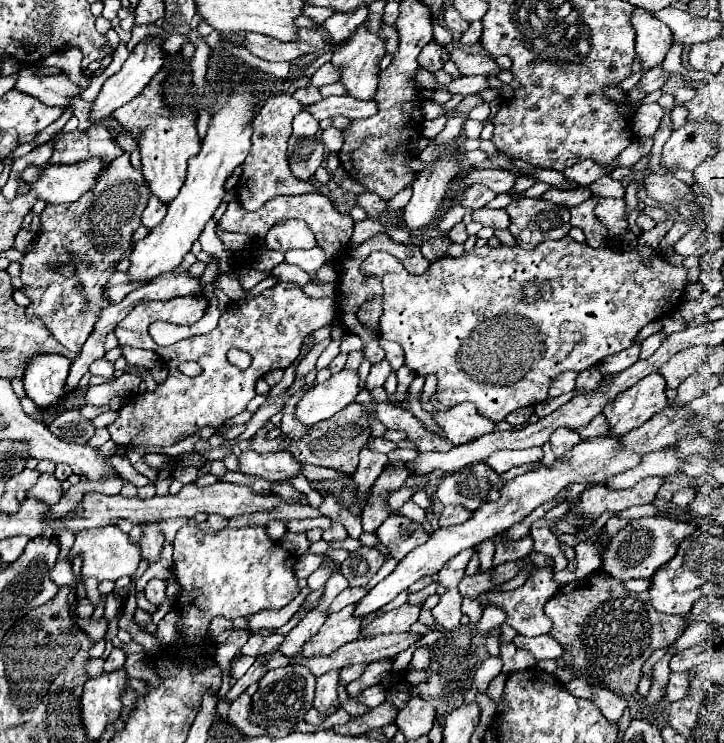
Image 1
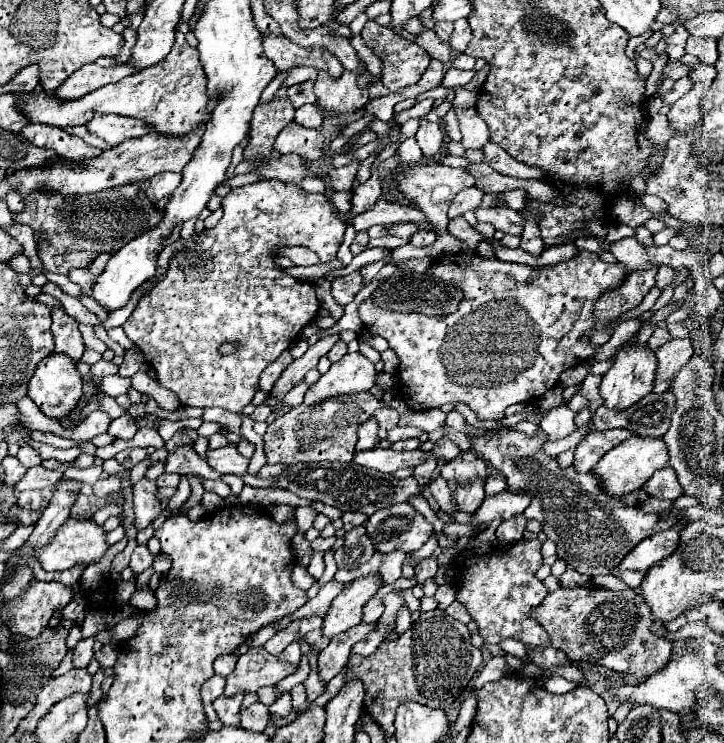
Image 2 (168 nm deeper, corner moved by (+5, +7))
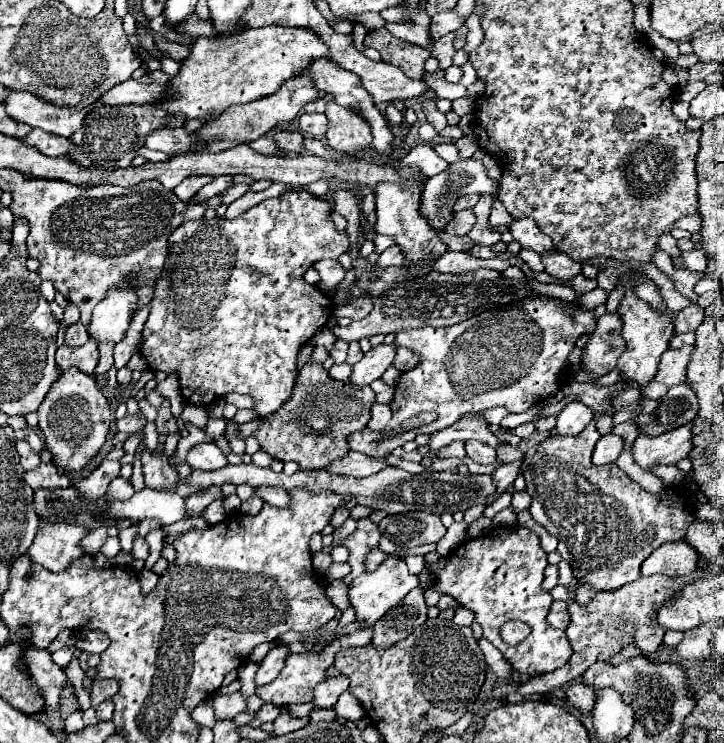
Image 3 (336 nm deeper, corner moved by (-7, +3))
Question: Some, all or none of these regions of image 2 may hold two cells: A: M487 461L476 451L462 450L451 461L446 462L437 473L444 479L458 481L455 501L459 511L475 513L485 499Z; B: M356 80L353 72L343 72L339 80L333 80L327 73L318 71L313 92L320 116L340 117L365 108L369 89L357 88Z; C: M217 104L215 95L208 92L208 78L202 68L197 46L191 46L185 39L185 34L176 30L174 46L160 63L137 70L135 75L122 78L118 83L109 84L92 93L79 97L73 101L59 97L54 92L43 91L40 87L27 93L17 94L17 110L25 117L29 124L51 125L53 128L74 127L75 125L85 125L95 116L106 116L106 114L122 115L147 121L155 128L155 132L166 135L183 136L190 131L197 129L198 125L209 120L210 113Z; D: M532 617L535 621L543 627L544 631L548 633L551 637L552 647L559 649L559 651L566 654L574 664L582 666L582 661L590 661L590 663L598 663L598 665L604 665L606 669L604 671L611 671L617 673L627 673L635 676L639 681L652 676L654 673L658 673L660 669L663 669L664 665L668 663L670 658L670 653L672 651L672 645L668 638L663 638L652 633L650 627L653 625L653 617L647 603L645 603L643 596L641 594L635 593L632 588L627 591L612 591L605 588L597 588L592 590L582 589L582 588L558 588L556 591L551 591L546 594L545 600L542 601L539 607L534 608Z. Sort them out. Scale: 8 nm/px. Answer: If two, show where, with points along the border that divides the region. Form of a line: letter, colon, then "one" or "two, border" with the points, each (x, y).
A: two, border (486, 478), (477, 477), (472, 481), (459, 485)
B: one
C: one
D: one

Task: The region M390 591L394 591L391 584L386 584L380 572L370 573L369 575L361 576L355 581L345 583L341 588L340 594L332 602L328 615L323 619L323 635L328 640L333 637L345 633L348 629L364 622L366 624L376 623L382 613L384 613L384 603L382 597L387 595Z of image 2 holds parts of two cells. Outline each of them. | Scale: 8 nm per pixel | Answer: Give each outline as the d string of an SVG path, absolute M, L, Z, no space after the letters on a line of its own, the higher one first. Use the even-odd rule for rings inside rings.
M380 572L361 576L355 581L345 583L340 594L332 602L328 615L323 619L323 635L328 640L345 633L362 621L362 607L384 587Z
M384 584L384 587L379 589L378 593L362 607L363 610L363 618L362 621L366 624L376 623L380 617L382 617L382 613L384 613L384 603L382 603L382 597L387 595L390 591L394 591L391 584Z

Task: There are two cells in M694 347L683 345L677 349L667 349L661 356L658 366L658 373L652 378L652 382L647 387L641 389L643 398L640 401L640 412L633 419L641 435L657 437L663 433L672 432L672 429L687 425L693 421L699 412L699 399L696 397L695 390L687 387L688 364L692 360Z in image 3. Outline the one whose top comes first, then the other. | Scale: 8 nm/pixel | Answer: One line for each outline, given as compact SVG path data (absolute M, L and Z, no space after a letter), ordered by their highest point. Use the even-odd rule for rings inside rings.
M688 344L677 349L668 348L661 356L658 373L641 389L643 398L657 400L665 397L672 387L687 384L688 364L693 352L694 347Z
M680 384L668 390L665 397L657 400L642 398L640 412L633 419L641 435L657 437L672 429L687 425L699 412L699 399L695 390Z

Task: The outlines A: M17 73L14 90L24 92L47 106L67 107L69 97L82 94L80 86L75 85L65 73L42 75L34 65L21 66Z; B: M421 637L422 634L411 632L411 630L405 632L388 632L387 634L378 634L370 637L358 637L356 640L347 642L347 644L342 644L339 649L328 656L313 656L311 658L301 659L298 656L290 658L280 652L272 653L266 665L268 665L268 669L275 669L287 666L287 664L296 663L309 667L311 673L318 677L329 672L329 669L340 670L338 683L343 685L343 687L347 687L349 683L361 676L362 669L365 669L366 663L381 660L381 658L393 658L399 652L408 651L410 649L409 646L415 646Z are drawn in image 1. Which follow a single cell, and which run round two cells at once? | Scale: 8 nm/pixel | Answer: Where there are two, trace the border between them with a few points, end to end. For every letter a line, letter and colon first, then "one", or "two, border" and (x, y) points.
A: one
B: two, border (365, 663), (351, 663), (339, 669)

